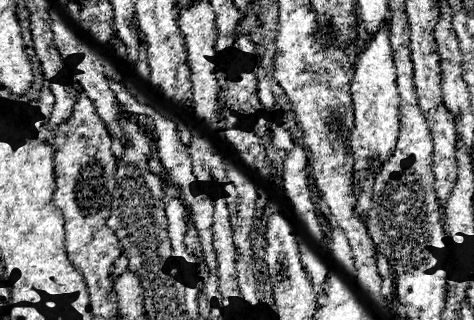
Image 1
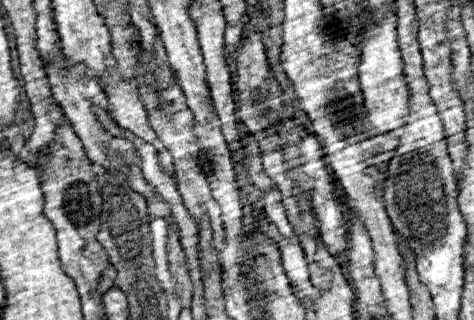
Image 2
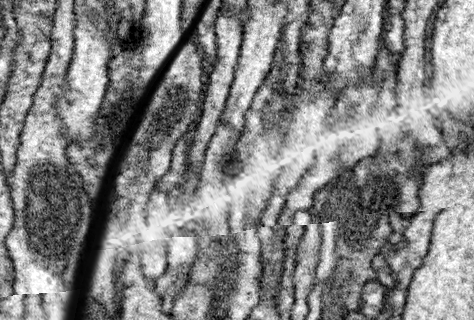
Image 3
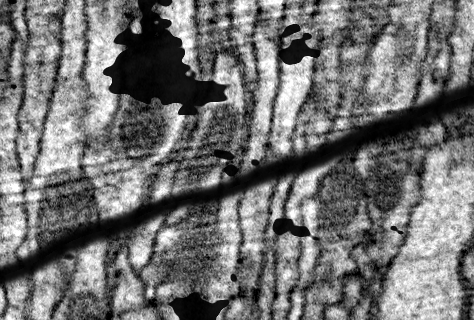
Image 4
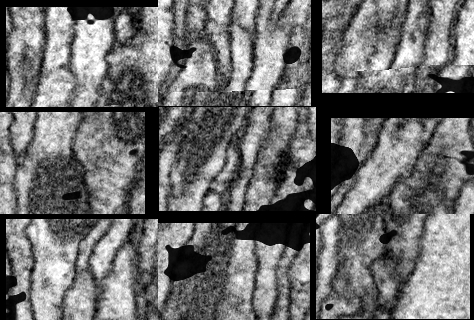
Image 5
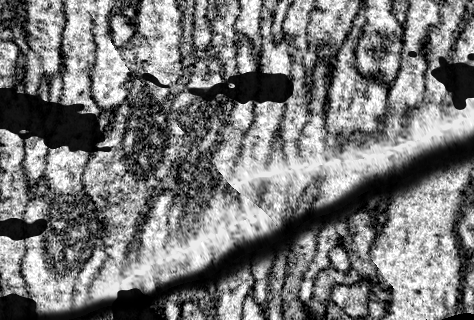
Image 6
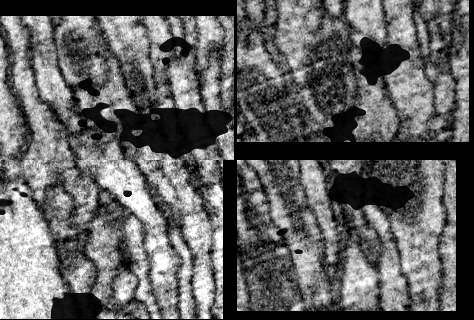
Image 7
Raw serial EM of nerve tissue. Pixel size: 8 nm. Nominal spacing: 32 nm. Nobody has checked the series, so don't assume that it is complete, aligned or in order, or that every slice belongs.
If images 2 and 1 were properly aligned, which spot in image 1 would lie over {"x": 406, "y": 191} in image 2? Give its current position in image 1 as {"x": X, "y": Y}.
{"x": 388, "y": 212}

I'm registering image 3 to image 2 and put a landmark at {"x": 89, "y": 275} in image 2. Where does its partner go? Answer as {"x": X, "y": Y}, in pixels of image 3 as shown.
{"x": 398, "y": 266}

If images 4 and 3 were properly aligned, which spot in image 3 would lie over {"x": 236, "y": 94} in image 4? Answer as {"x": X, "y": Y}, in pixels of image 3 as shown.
{"x": 192, "y": 75}

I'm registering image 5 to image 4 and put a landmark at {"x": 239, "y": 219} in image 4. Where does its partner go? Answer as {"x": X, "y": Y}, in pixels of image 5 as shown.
{"x": 256, "y": 248}

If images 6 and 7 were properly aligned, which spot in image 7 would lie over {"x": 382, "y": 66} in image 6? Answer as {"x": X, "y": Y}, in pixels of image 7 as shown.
{"x": 76, "y": 68}

